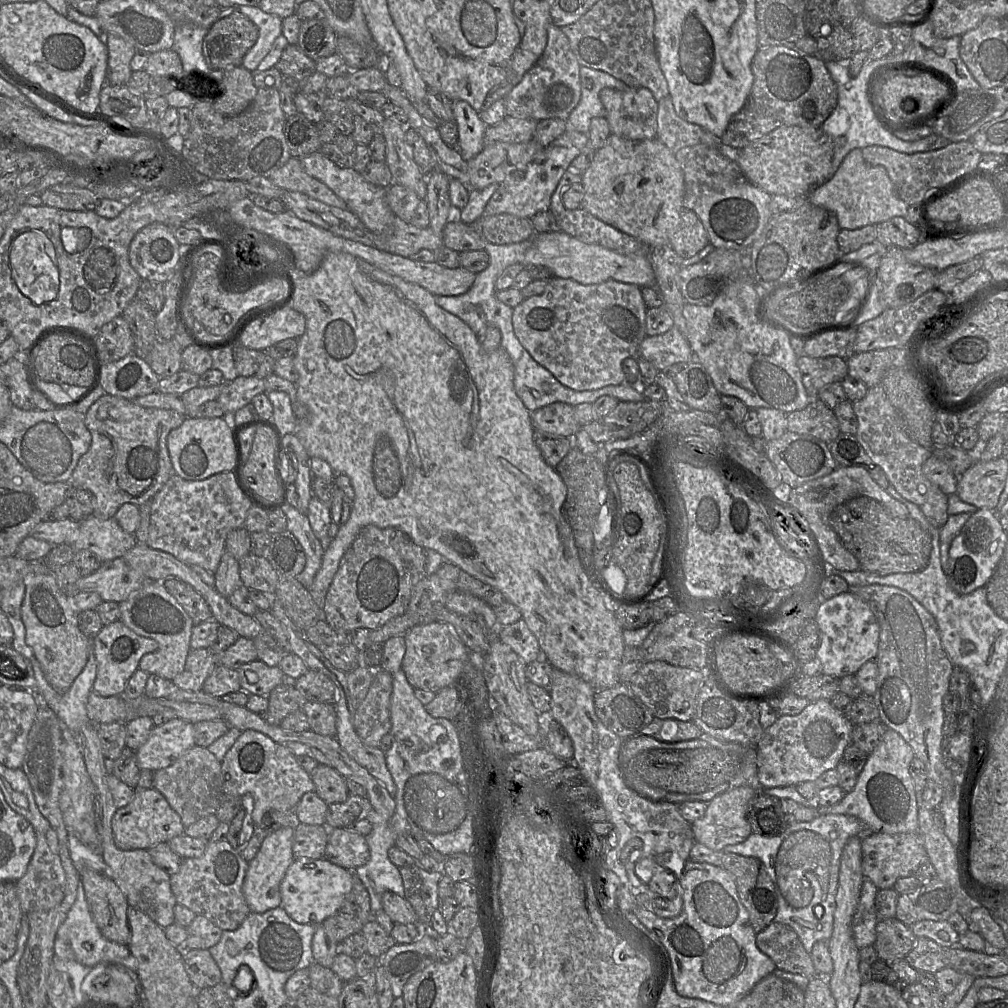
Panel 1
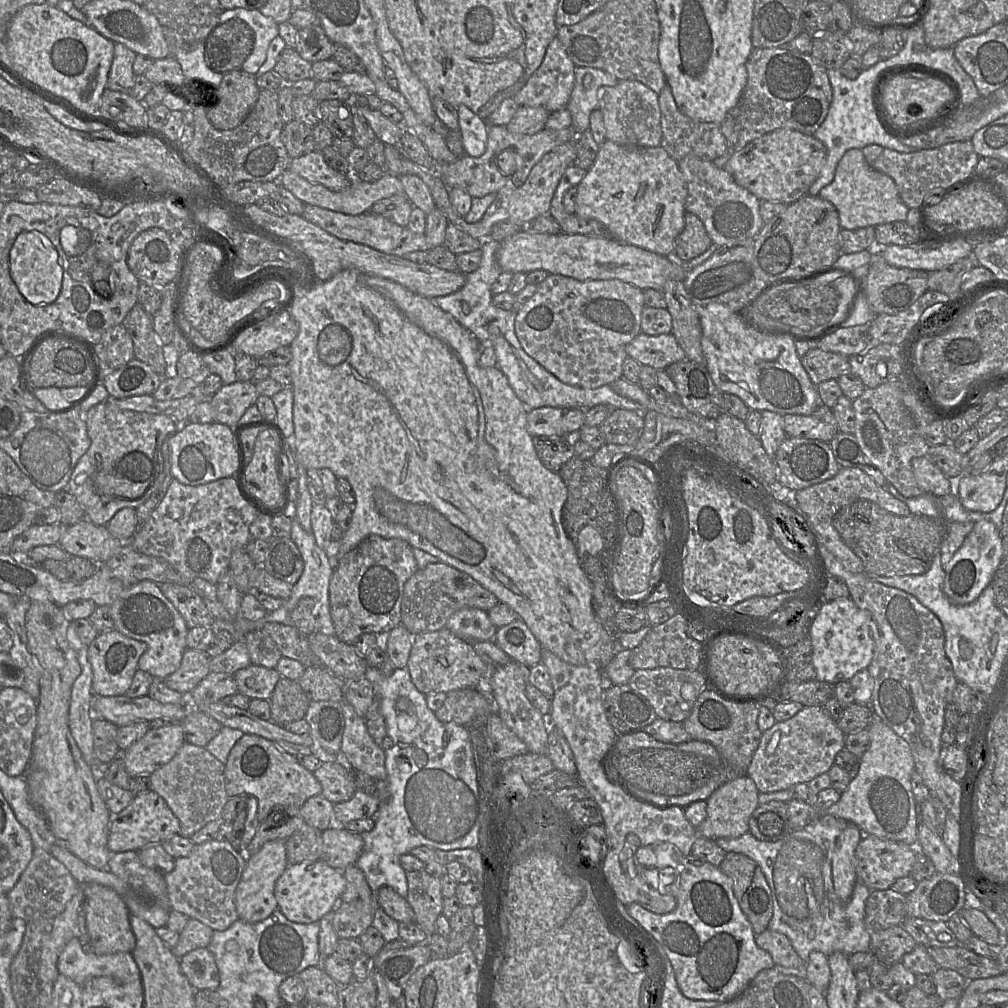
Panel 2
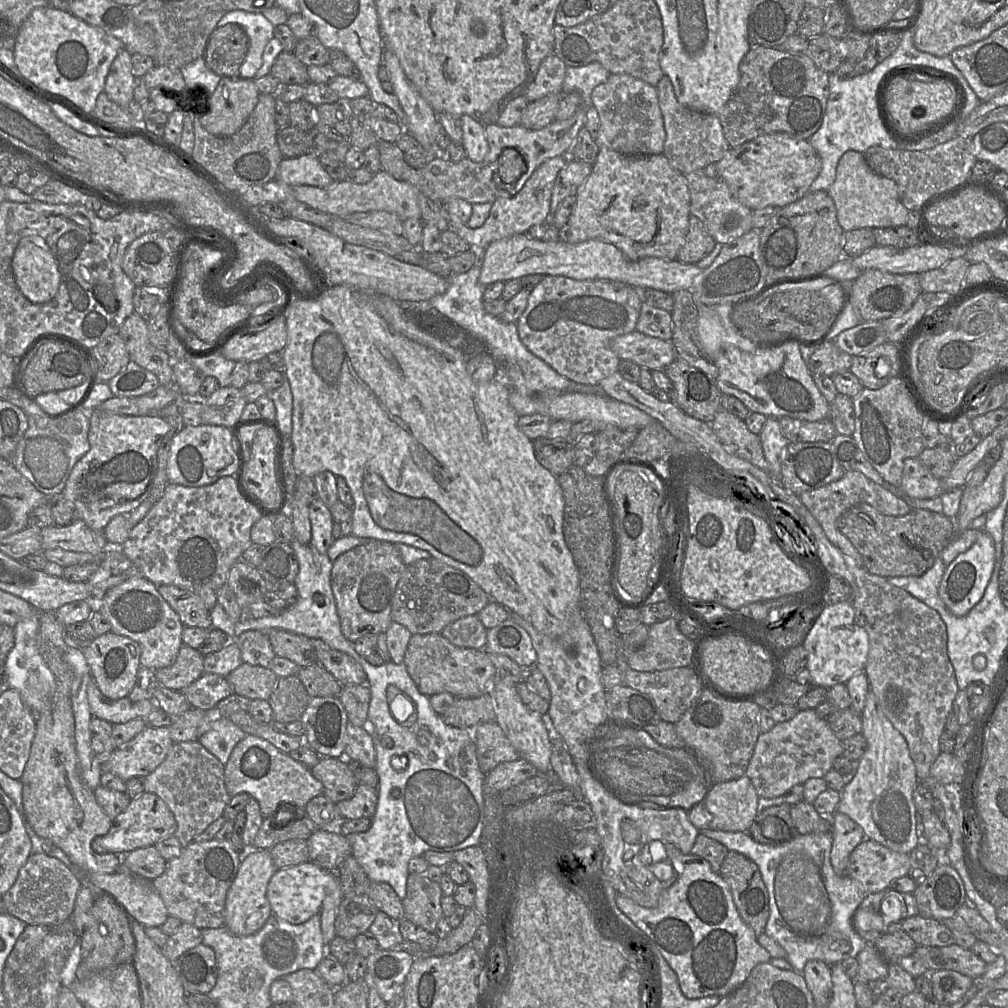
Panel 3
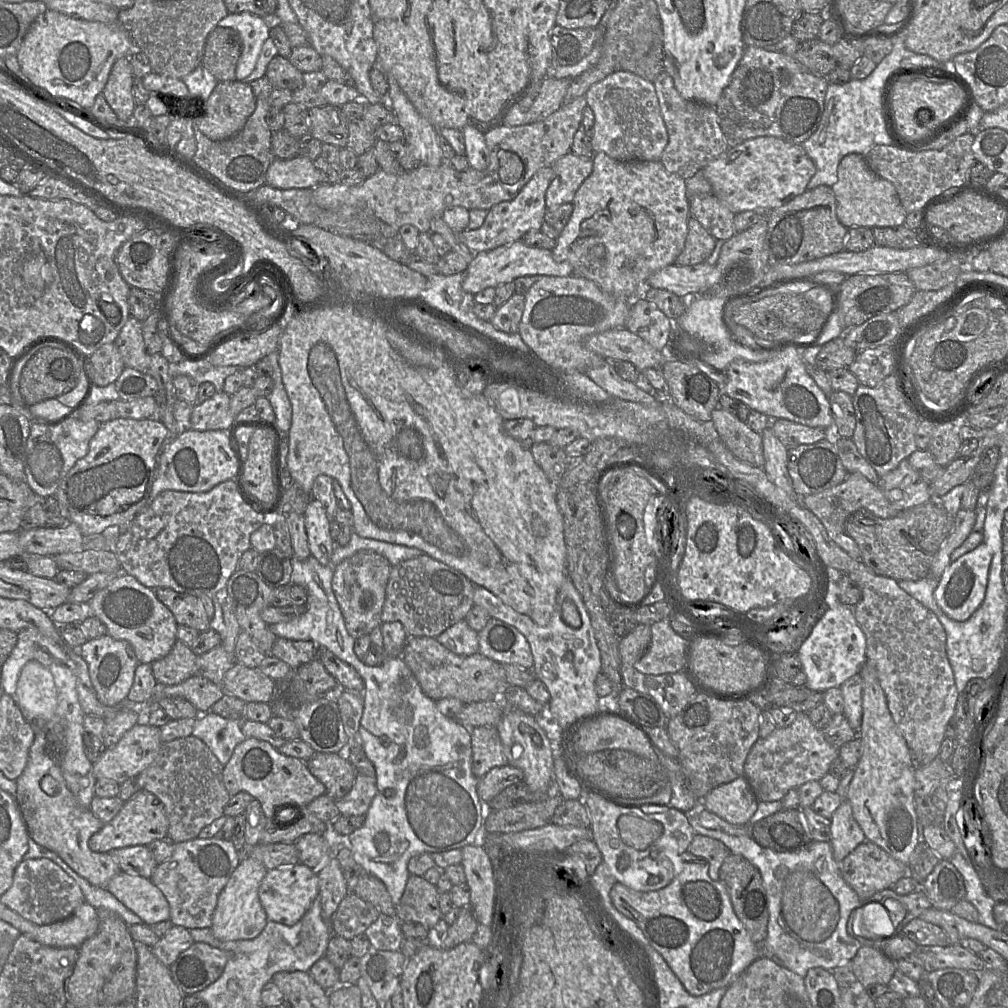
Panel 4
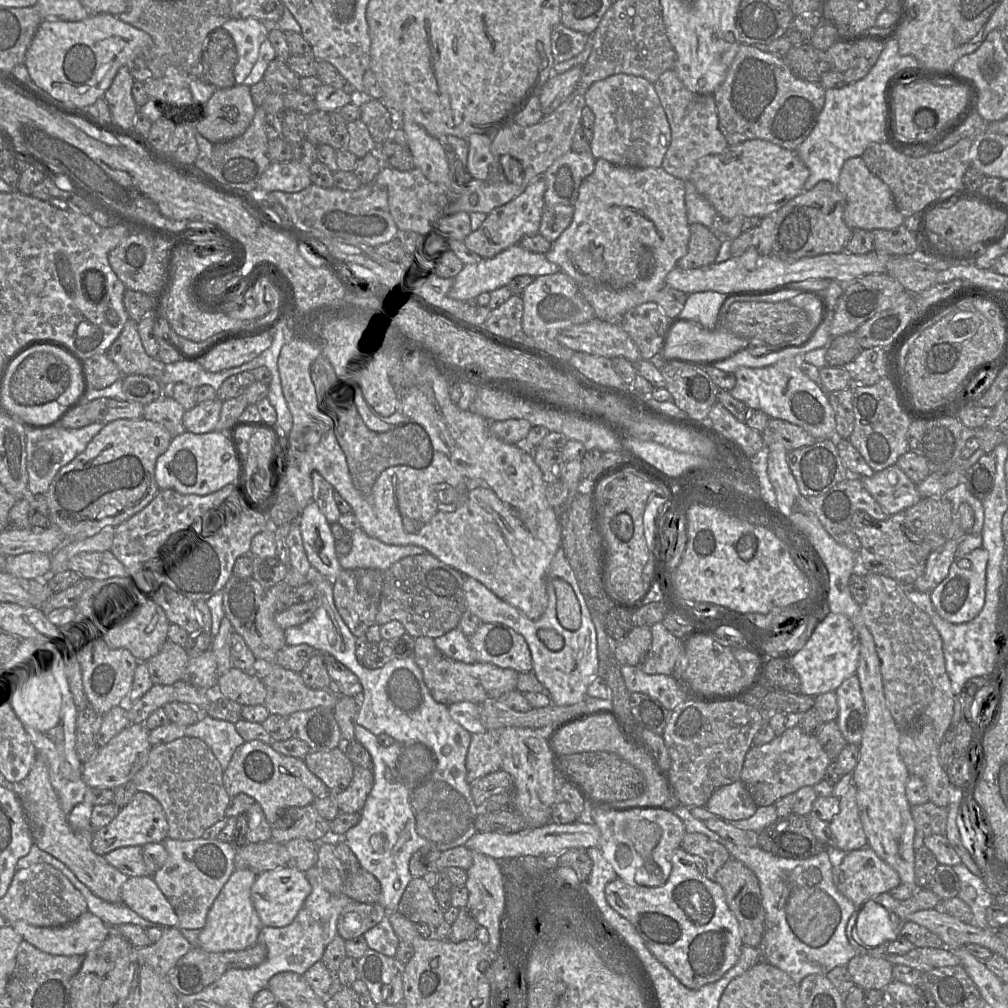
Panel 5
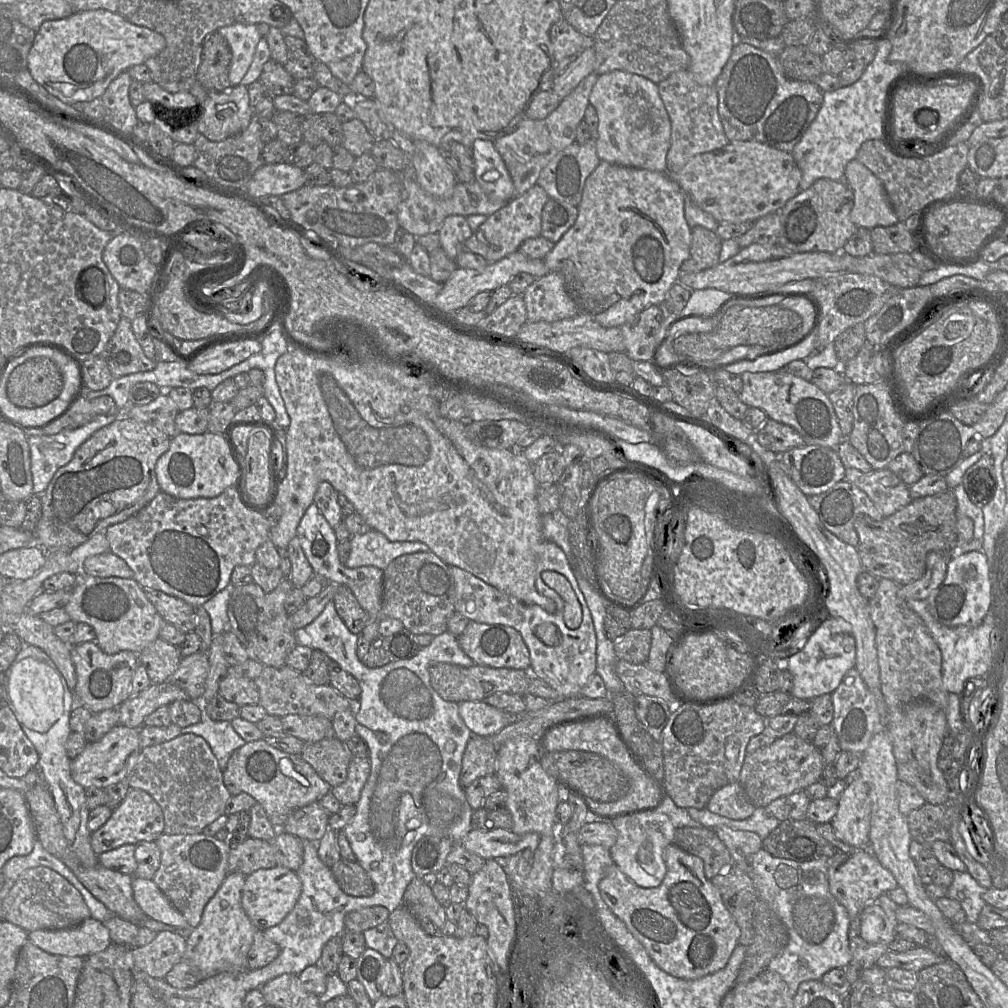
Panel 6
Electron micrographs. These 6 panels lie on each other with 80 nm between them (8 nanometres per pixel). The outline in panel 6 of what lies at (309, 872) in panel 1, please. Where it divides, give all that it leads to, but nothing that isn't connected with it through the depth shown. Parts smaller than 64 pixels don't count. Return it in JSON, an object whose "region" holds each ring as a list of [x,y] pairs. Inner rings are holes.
{"region":[[[283,866],[262,868],[246,876],[242,889],[242,907],[257,930],[278,925],[293,909],[302,891],[296,871]]]}

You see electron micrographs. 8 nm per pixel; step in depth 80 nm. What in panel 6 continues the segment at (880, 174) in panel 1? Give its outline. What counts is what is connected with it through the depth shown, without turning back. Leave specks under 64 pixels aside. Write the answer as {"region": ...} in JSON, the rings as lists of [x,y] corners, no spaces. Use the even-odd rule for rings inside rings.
{"region":[[[857,159],[847,163],[844,181],[853,192],[853,207],[849,217],[857,227],[871,230],[899,222],[883,183]]]}

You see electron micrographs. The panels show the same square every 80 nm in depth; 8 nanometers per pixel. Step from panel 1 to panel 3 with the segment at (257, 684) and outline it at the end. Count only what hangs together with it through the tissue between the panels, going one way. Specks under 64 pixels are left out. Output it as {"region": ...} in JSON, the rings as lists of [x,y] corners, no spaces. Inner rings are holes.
{"region":[[[242,663],[225,677],[234,694],[250,700],[269,700],[279,677],[270,669]]]}

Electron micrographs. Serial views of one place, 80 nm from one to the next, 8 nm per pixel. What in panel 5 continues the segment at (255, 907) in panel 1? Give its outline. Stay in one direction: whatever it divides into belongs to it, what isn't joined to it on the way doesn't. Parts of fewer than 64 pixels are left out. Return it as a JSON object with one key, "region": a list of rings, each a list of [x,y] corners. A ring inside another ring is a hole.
{"region":[[[250,869],[233,871],[207,914],[206,924],[199,935],[198,946],[201,949],[218,953],[245,950],[256,944],[259,932],[264,927],[251,897],[251,887],[258,874]]]}

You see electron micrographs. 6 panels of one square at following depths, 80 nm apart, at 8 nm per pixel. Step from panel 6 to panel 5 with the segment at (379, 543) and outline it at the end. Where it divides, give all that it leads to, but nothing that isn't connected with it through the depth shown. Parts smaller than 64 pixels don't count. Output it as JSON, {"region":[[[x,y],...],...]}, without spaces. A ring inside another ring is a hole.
{"region":[[[361,528],[351,533],[352,548],[344,556],[339,556],[342,569],[376,569],[386,571],[395,562],[411,555],[428,553],[415,545],[389,545],[370,537]]]}

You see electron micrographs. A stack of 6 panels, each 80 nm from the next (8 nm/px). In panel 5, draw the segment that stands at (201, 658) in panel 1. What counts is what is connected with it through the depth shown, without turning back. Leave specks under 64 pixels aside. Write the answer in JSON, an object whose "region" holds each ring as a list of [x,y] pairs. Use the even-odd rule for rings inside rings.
{"region":[[[166,641],[159,652],[146,661],[154,685],[171,685],[182,679],[190,656],[181,645]]]}

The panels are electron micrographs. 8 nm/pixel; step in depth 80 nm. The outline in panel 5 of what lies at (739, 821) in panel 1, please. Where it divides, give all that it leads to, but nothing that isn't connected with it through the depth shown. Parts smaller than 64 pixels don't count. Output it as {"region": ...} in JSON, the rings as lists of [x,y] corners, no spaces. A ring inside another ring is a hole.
{"region":[[[738,780],[718,788],[705,807],[723,820],[743,820],[751,817],[758,806],[745,784]]]}

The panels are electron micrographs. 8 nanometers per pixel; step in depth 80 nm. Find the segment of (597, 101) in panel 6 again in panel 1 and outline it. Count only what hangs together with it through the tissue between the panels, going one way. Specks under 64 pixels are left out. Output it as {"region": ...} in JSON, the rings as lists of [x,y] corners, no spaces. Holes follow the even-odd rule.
{"region":[[[603,88],[599,94],[606,110],[606,119],[612,134],[627,140],[647,140],[657,136],[658,102],[647,88],[629,88],[618,91],[612,88]]]}

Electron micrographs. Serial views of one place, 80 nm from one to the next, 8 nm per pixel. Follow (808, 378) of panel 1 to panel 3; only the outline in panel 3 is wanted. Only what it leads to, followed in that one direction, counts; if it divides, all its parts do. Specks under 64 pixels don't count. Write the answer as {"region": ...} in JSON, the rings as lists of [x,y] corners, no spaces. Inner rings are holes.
{"region":[[[826,341],[809,357],[807,367],[811,375],[833,376],[849,371],[852,365],[850,354],[842,351],[834,341]]]}

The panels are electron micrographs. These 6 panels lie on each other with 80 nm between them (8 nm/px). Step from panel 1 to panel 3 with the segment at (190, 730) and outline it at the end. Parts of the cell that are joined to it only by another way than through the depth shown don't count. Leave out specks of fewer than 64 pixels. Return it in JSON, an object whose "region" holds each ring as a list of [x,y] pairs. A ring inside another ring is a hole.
{"region":[[[147,725],[134,738],[112,752],[102,764],[102,772],[111,772],[124,781],[145,777],[164,761],[173,743],[169,727]]]}

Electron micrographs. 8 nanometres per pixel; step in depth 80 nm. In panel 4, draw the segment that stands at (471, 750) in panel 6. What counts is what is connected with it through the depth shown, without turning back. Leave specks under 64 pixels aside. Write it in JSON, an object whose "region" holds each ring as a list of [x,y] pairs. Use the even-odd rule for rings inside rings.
{"region":[[[478,726],[470,729],[472,772],[478,779],[494,767],[508,765],[496,727]]]}

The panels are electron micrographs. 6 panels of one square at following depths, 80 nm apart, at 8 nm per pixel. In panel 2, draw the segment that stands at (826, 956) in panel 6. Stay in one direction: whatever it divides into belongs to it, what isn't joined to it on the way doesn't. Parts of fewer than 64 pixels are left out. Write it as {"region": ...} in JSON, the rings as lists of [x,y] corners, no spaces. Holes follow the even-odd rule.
{"region":[[[820,816],[809,825],[801,829],[793,829],[783,839],[775,842],[760,841],[749,832],[733,839],[713,839],[726,853],[745,854],[760,865],[770,886],[773,900],[773,916],[768,924],[768,929],[787,936],[804,963],[808,961],[812,951],[822,952],[826,956],[834,952],[842,952],[850,956],[860,945],[860,938],[855,938],[855,936],[857,936],[858,930],[861,930],[863,901],[867,895],[865,885],[857,880],[849,901],[843,903],[835,893],[832,877],[832,860],[836,841],[846,823],[852,822],[846,822],[835,816]]]}

